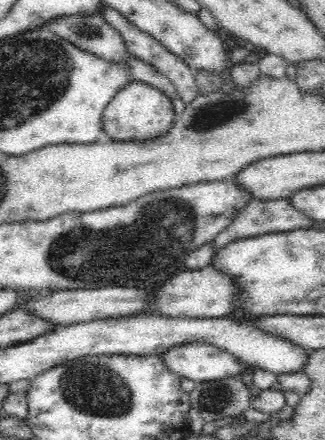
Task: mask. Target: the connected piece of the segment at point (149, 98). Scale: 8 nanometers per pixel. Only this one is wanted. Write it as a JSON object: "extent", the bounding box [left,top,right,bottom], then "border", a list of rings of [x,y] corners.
{"extent":[102,81,175,141],"border":[[[130,81],[120,88],[102,112],[103,139],[146,141],[168,133],[175,122],[173,102],[160,90],[140,81]]]}

